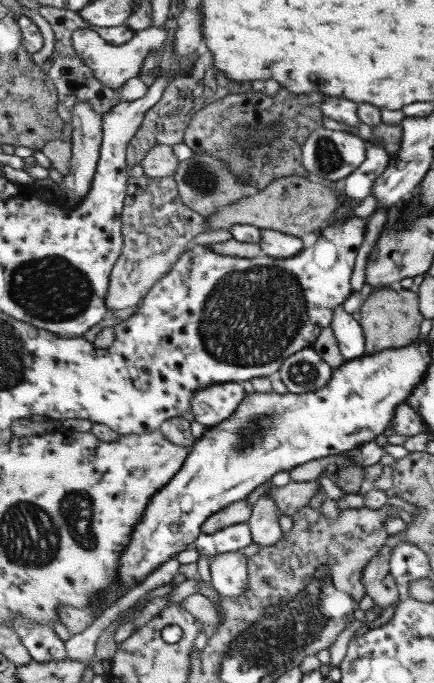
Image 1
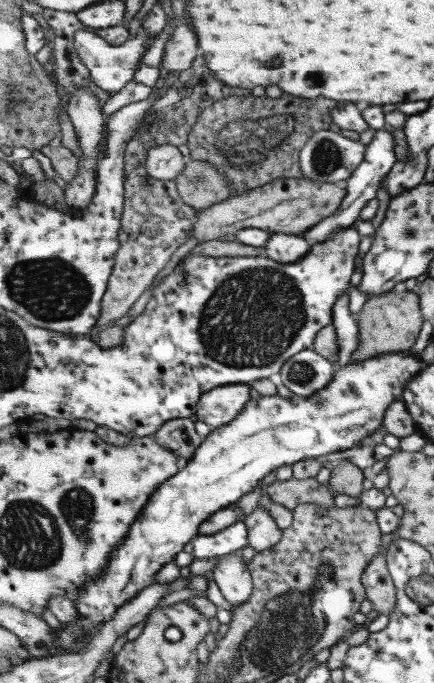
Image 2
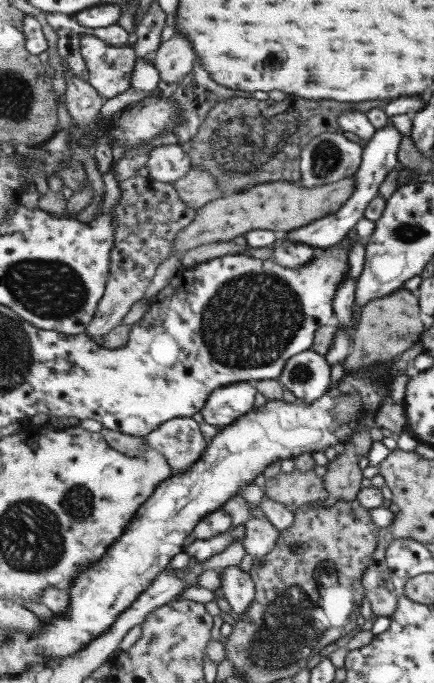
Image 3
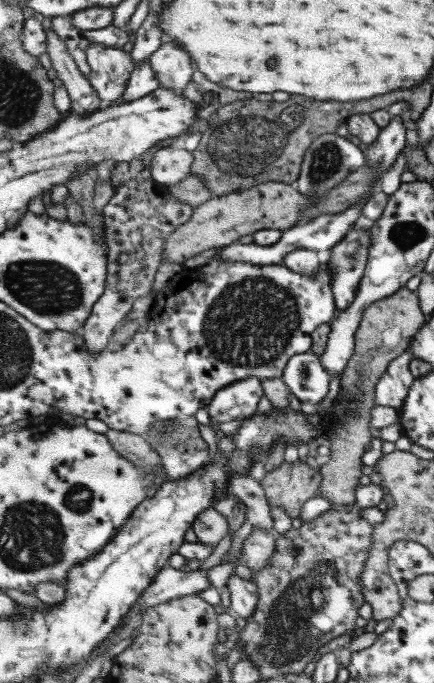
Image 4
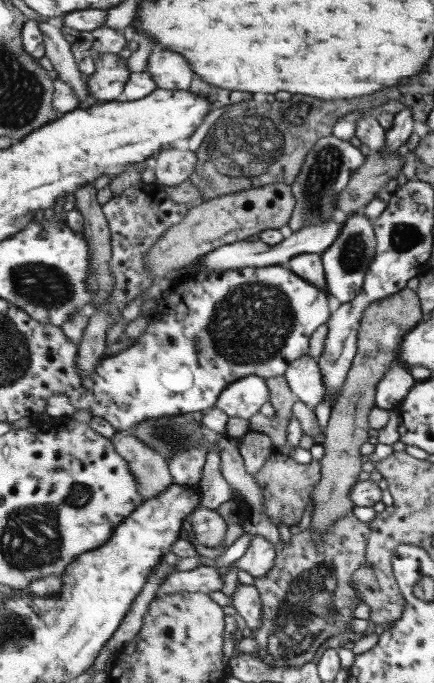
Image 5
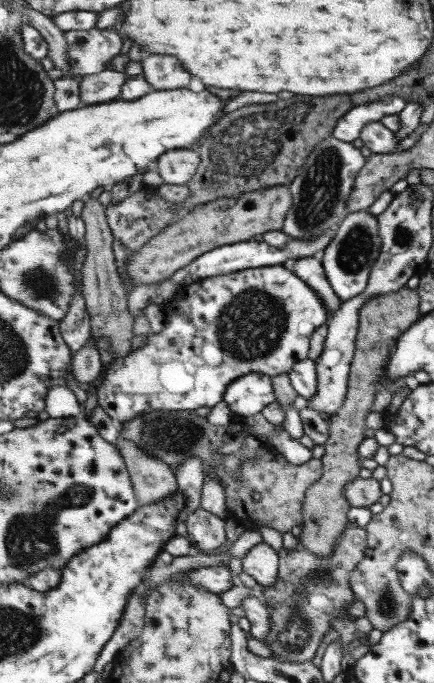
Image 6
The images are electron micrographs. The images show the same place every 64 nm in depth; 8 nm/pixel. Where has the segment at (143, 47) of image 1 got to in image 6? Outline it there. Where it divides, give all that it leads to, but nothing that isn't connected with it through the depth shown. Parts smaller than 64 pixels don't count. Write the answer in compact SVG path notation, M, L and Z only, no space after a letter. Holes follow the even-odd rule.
M109 62L107 70L79 78L80 100L84 106L118 100L122 97L123 84L127 79L126 72L115 72L112 62Z

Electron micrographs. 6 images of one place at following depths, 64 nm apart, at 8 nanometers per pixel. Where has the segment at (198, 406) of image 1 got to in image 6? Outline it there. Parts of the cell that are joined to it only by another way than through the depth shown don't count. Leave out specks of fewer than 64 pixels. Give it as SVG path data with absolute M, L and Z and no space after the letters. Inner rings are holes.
M253 372L246 376L239 377L234 383L231 383L229 388L227 388L225 401L233 416L238 414L238 416L246 418L246 416L259 414L265 406L269 406L269 404L275 402L274 380L271 376L261 372Z

